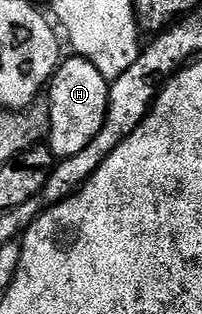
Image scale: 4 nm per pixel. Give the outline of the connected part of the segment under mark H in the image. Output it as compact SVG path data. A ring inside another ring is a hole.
M64 58L55 68L55 74L51 76L51 82L45 91L51 122L49 146L59 161L81 153L81 149L85 149L85 145L89 145L89 141L93 141L93 137L101 133L107 116L109 80L87 59L72 58Z

